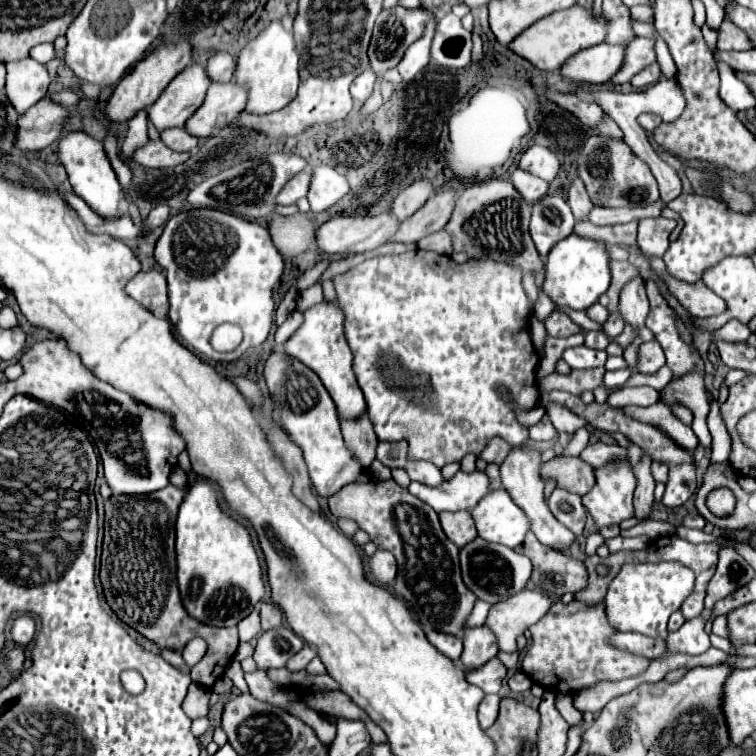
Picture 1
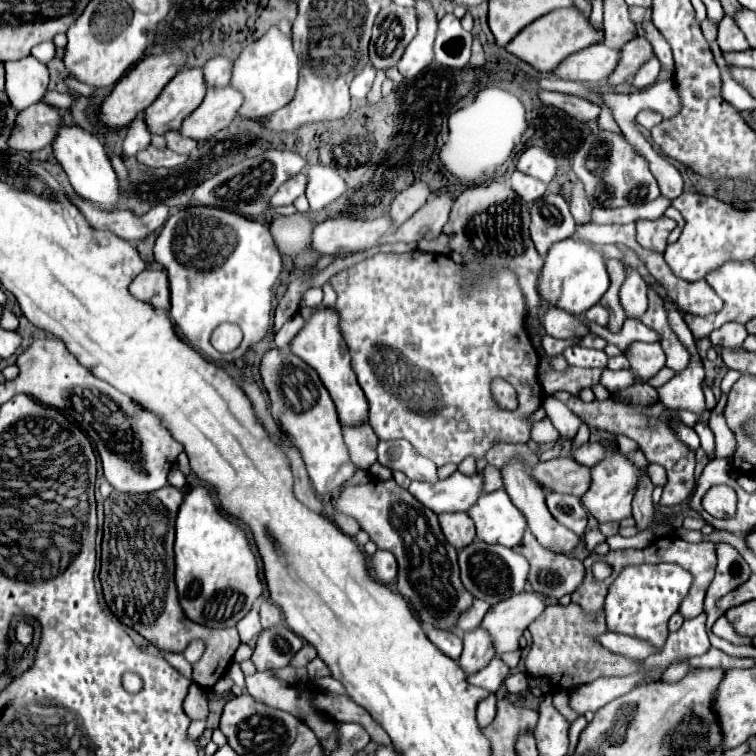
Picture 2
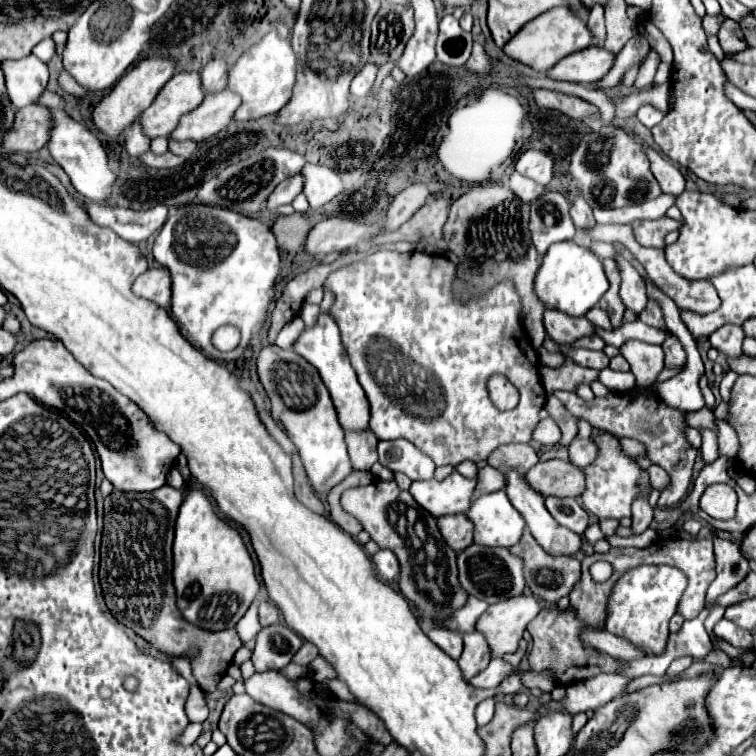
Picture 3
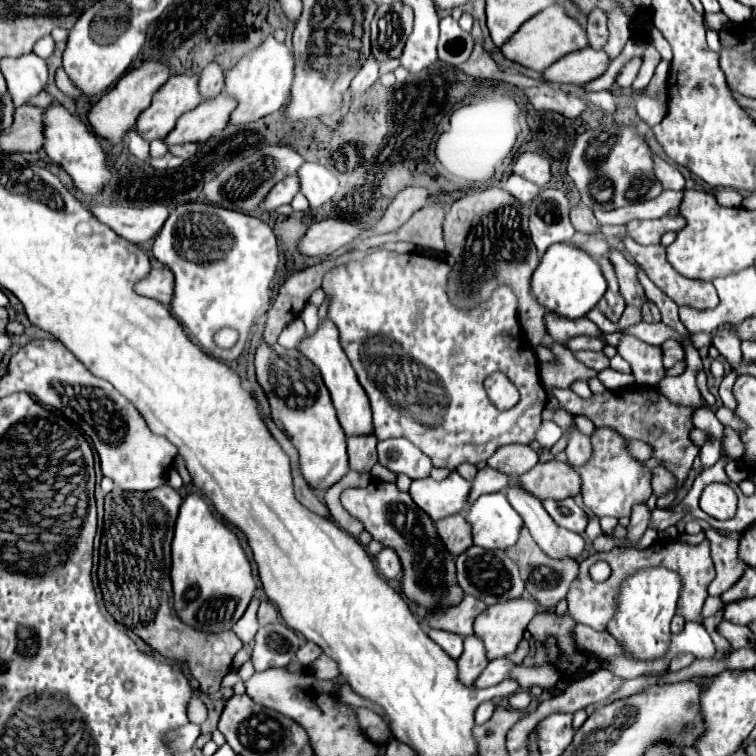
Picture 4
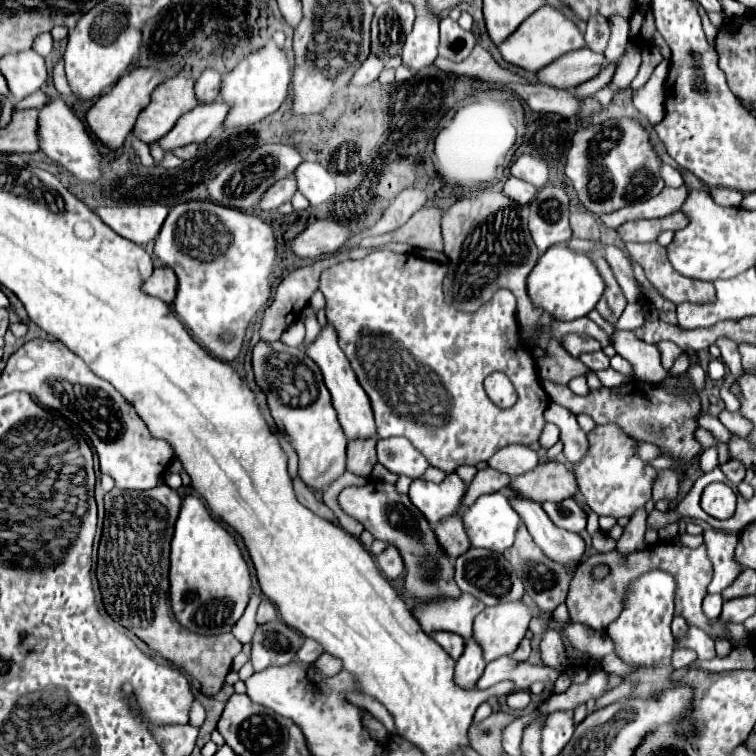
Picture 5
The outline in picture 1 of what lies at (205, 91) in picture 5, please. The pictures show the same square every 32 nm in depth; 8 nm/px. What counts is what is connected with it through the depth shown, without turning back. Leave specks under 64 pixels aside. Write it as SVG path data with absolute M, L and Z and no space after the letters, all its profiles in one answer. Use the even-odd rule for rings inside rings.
M216 52L214 56L208 58L206 68L208 68L208 76L212 76L214 82L232 80L236 72L236 58L228 52Z

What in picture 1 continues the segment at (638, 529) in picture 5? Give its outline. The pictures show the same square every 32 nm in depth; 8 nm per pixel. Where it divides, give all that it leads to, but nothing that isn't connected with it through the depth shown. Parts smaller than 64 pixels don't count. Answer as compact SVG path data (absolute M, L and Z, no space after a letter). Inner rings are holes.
M644 450L640 462L634 466L634 476L638 480L636 492L634 492L634 508L636 508L636 518L642 520L650 514L650 506L654 502L654 478L650 472L650 454Z

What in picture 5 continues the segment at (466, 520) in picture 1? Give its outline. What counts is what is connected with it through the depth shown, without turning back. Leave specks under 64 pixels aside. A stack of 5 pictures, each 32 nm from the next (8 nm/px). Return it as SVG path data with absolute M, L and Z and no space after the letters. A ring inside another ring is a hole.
M450 516L446 520L440 520L436 526L436 536L442 544L442 548L448 552L448 556L460 556L470 548L470 538L466 534L462 516Z

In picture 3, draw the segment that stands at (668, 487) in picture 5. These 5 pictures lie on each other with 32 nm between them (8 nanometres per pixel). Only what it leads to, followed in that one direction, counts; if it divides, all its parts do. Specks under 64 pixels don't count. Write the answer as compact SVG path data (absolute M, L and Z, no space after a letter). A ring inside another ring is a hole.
M652 464L652 466L648 468L648 474L650 474L650 484L652 484L652 488L658 488L658 490L664 490L664 488L666 488L666 472L664 472L664 468Z

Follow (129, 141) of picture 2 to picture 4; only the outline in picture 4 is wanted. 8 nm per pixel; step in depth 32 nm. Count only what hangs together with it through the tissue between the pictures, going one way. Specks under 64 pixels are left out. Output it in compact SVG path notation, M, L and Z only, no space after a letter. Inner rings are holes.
M136 126L126 132L126 138L128 138L128 150L130 150L136 158L140 158L140 160L146 162L146 158L148 158L148 144L150 144L150 142L138 134Z

